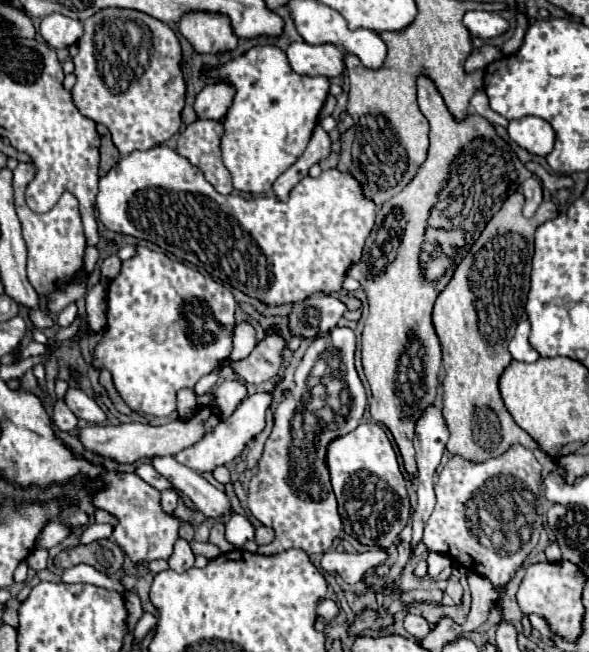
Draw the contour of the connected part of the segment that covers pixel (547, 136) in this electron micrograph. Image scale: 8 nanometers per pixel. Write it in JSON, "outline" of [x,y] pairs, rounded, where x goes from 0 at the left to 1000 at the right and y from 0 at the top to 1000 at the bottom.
{"outline":[[[915,179],[871,183],[861,192],[861,204],[881,225],[898,232],[902,238],[925,241],[929,235],[935,235],[942,219],[939,195]]]}

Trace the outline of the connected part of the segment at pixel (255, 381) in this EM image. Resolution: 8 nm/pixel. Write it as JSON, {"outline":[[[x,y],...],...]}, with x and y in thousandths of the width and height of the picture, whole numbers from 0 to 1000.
{"outline":[[[467,502],[453,505],[450,517],[436,526],[423,548],[392,557],[402,581],[419,590],[443,590],[463,581],[467,575],[474,575],[484,532],[487,526],[477,508]]]}

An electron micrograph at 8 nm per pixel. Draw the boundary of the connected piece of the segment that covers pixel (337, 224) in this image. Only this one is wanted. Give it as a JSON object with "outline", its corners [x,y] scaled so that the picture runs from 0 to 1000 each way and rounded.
{"outline":[[[280,222],[222,232],[216,241],[205,241],[202,250],[168,275],[161,314],[182,351],[263,373],[277,385],[457,468],[508,465],[531,449],[576,446],[586,416],[610,400],[623,357],[630,357],[637,342],[633,308],[623,308],[613,284],[576,259],[559,259],[538,275],[518,271],[501,284],[487,311],[467,308],[467,299],[416,305],[409,299],[368,296],[362,284],[348,278],[341,259]]]}

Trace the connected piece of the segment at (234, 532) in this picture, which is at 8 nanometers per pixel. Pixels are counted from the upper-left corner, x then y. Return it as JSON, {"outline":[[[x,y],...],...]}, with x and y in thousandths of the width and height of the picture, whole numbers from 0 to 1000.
{"outline":[[[396,790],[389,799],[385,799],[385,814],[382,814],[382,824],[389,833],[396,833],[399,839],[409,839],[416,830],[423,830],[430,824],[433,811],[430,805],[413,793],[413,790]]]}

